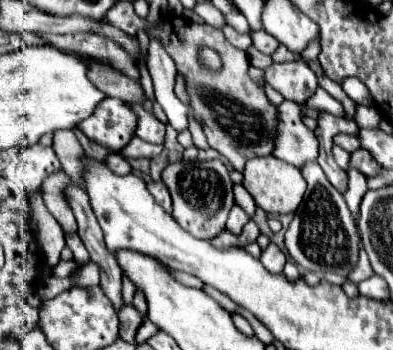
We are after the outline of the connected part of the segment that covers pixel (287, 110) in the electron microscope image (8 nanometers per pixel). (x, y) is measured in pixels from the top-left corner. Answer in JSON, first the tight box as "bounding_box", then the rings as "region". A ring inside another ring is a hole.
{"bounding_box":[274,100,318,168],"region":[[[284,100],[278,106],[280,124],[278,124],[278,138],[274,156],[302,168],[306,162],[318,160],[318,138],[314,132],[300,120],[300,104],[292,100]]]}

